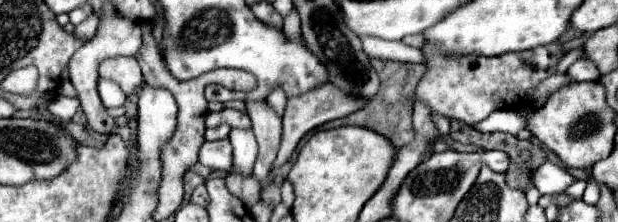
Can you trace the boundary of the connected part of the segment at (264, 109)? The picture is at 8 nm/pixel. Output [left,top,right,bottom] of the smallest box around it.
[245,102,281,182]

